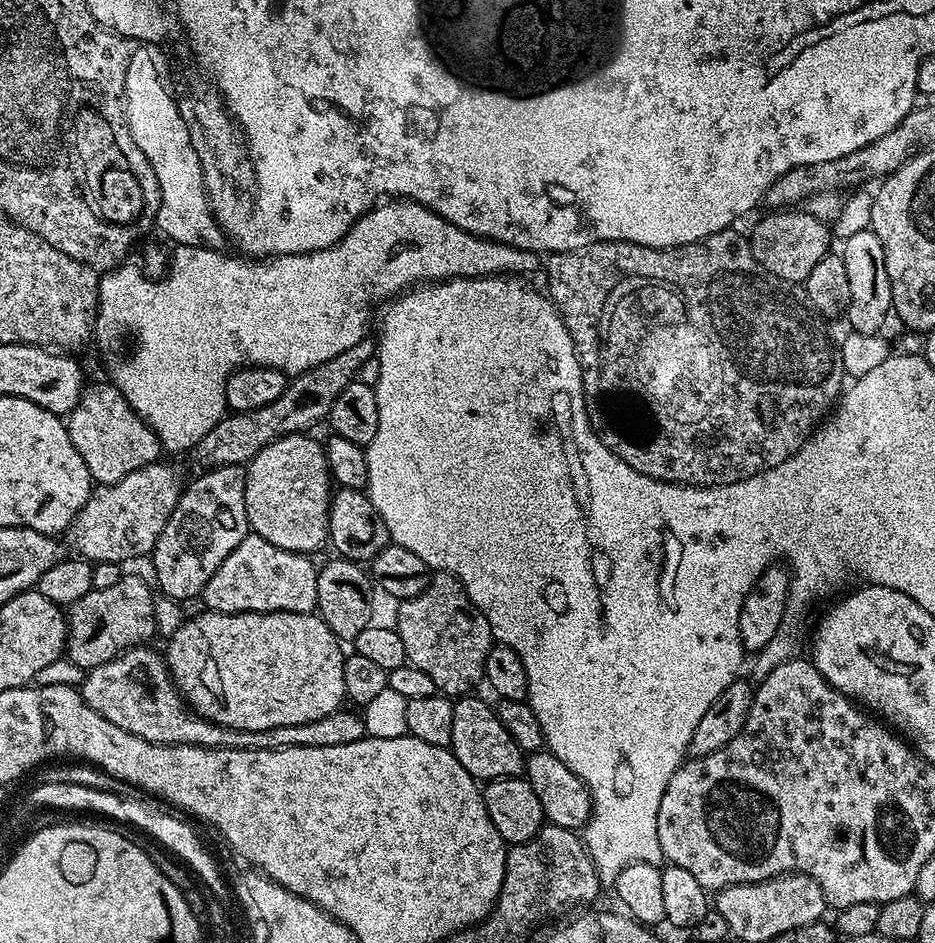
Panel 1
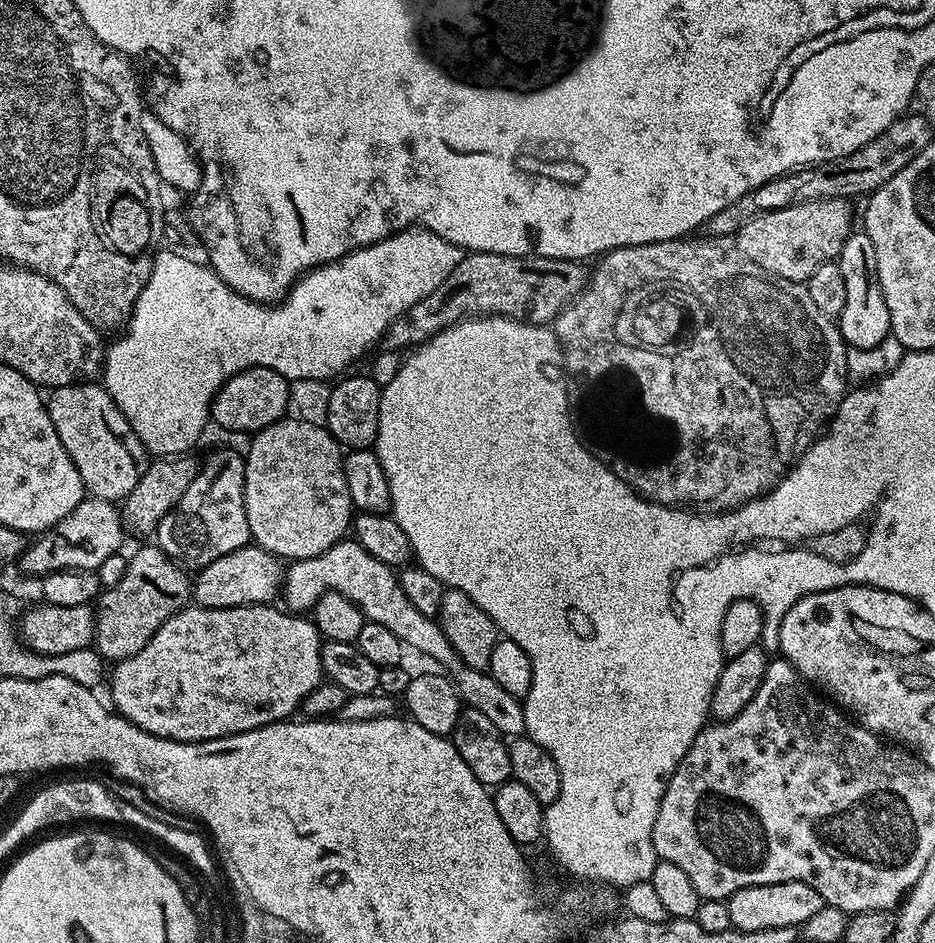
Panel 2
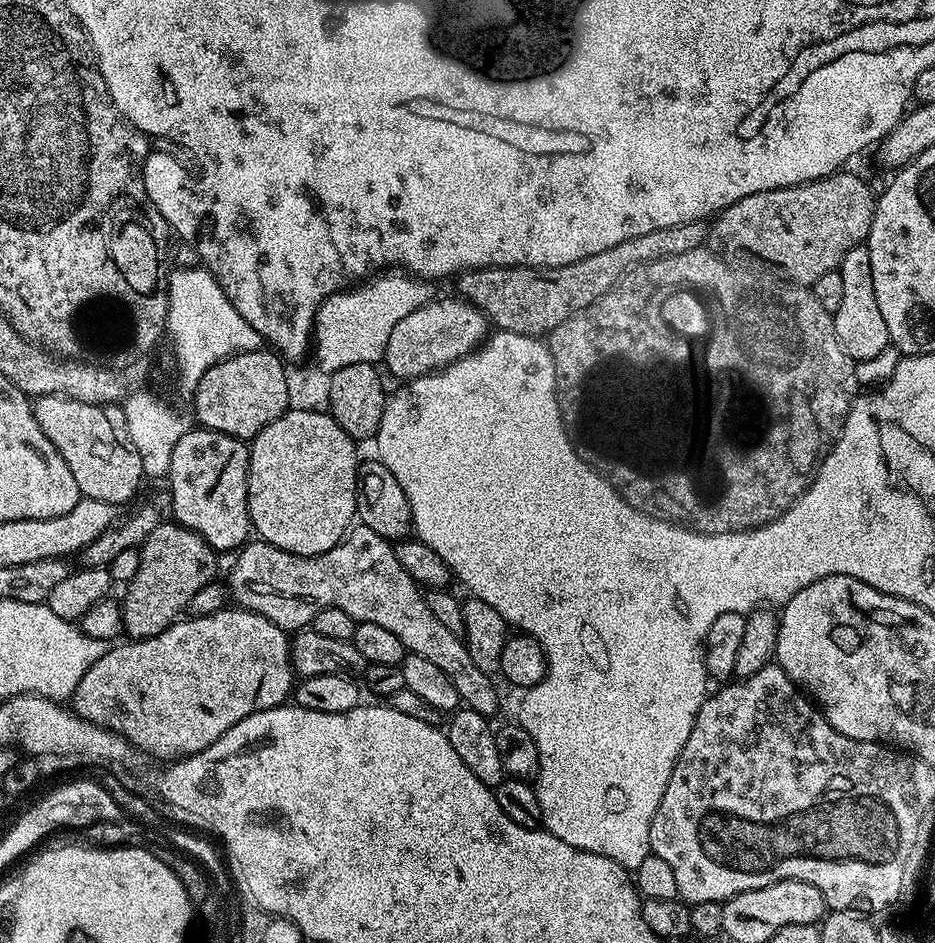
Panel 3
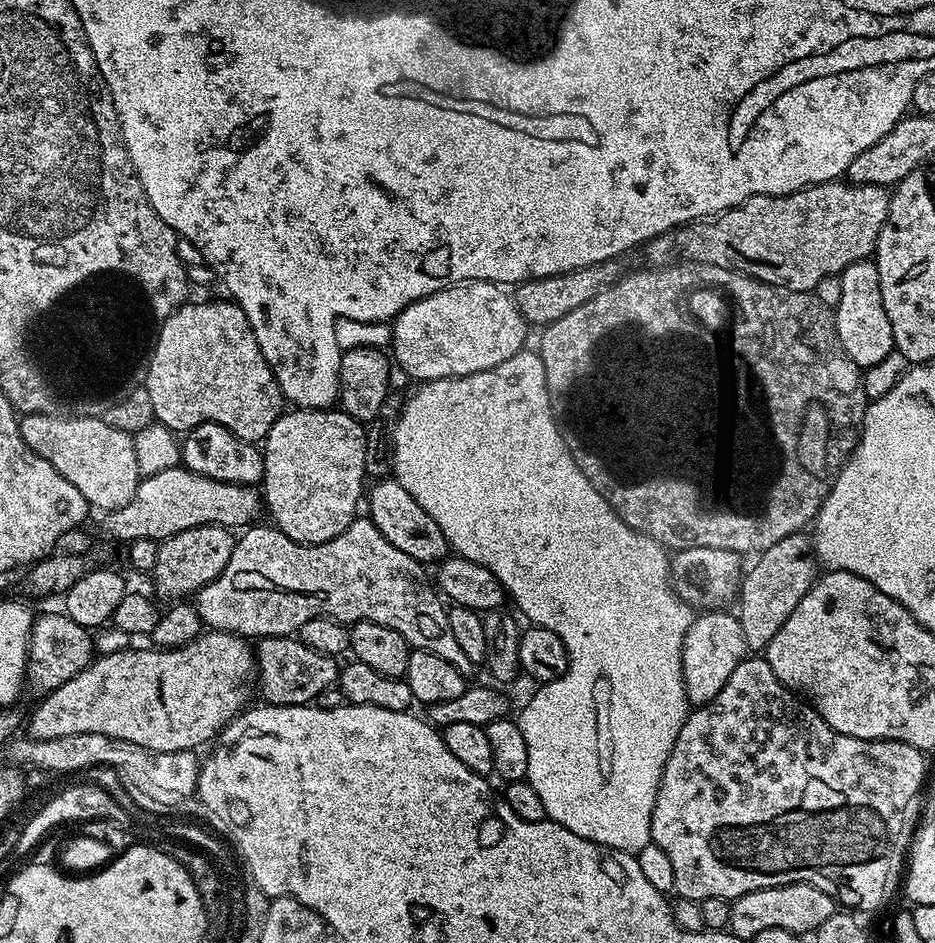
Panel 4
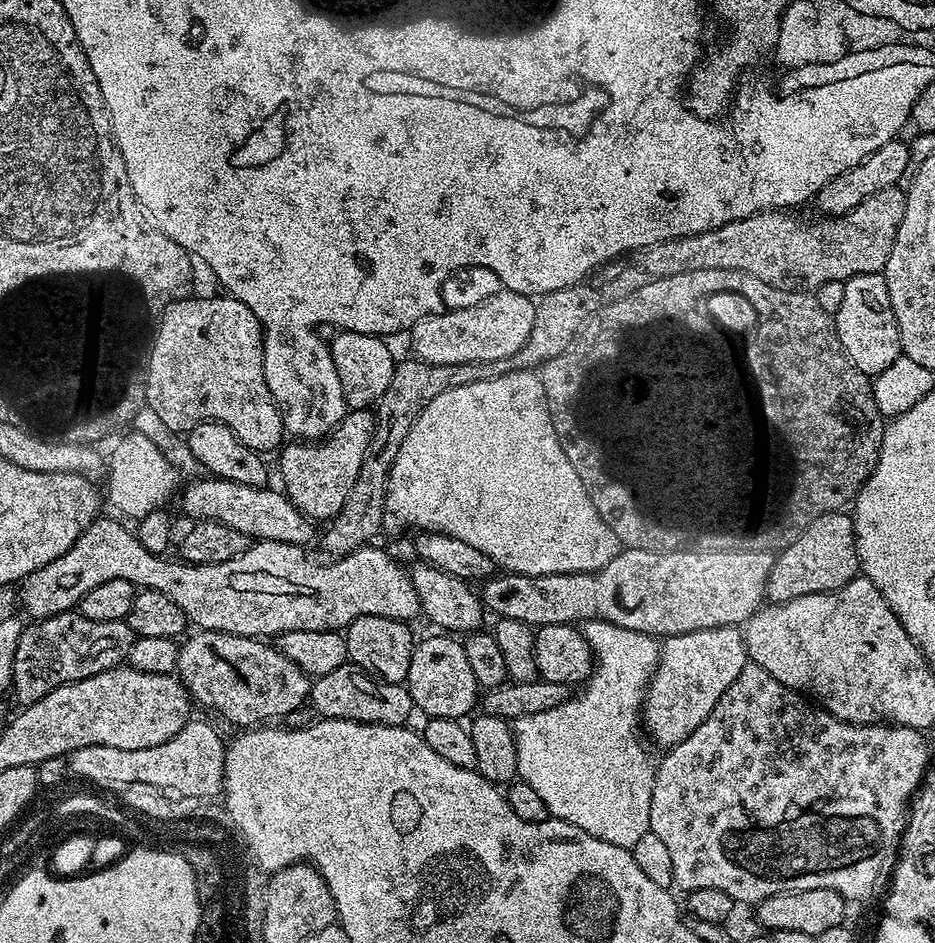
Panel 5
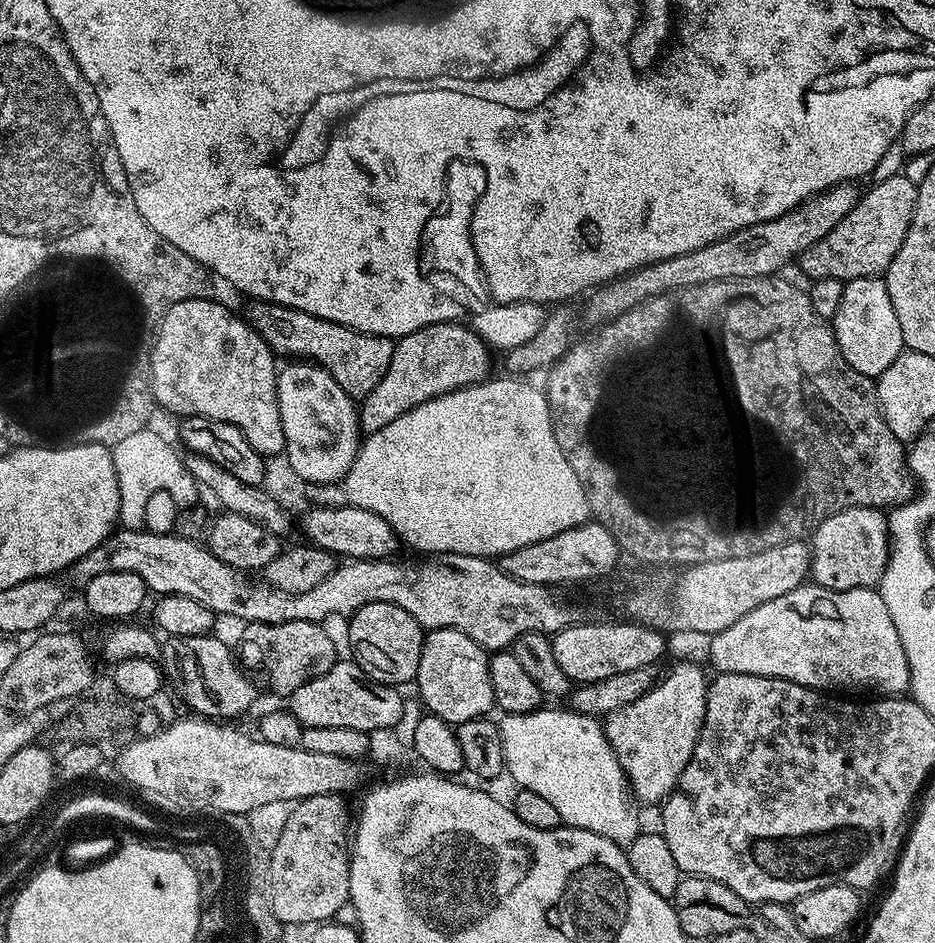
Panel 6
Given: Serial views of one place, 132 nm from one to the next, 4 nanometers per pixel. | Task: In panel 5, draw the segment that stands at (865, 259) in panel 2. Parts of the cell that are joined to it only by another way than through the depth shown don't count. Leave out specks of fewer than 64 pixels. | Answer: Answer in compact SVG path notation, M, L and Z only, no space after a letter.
M878 272L858 274L845 280L844 285L846 291L842 307L834 317L836 333L853 368L875 378L879 372L886 370L886 366L890 366L890 362L902 355L898 322L894 318L894 306L890 306L890 290L886 290L883 275Z

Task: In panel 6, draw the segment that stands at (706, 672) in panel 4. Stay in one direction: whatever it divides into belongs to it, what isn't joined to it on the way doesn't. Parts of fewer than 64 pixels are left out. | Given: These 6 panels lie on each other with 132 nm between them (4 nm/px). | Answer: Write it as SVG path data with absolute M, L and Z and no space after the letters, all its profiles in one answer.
M684 660L672 668L672 673L656 681L655 686L638 702L630 702L630 706L622 706L614 714L603 721L602 727L606 738L612 744L614 754L622 766L624 776L628 779L631 795L644 804L656 804L668 799L669 794L676 789L682 770L690 762L694 754L694 746L698 742L698 734L702 730L702 722L706 714L706 694L708 693L709 677L696 664Z

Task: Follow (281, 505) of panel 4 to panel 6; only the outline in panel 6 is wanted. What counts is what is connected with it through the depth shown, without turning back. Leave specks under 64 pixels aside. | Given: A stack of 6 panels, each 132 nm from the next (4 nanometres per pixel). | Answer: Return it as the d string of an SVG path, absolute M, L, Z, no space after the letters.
M464 322L431 324L414 334L399 337L392 345L390 366L386 374L358 404L361 433L367 434L390 426L394 418L402 418L411 408L430 402L448 392L482 384L489 379L493 349L475 329Z

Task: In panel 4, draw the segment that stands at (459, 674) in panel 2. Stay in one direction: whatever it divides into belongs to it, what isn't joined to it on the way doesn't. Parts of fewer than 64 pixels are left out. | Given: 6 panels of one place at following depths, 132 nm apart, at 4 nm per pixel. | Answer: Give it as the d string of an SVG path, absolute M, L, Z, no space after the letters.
M357 518L352 525L338 538L321 544L299 544L275 526L256 528L248 526L239 533L234 550L230 554L230 562L206 587L195 593L194 603L200 615L201 625L213 632L232 632L235 636L245 638L263 638L265 636L292 636L299 633L302 622L310 622L310 618L331 616L345 626L357 624L359 620L378 622L382 626L390 626L390 630L398 630L402 638L413 648L426 650L430 654L438 654L438 658L446 658L454 670L468 674L473 671L473 664L458 647L458 641L450 630L448 608L433 581L426 573L425 565L419 564L410 554L402 554L378 534L378 530L367 518Z

